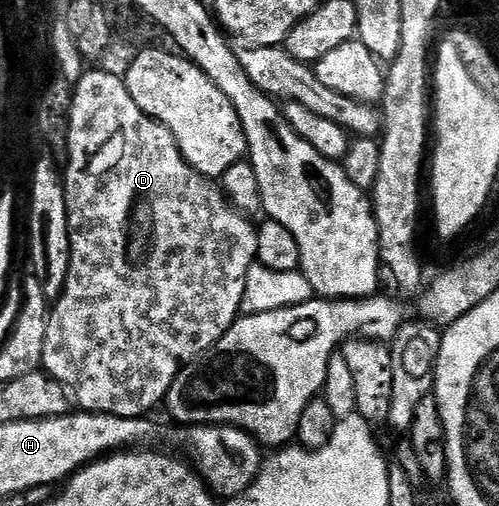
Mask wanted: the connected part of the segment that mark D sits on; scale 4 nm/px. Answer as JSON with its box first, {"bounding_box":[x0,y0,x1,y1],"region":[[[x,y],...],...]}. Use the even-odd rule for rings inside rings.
{"bounding_box":[42,70,258,418],"region":[[[87,70],[83,72],[80,82],[73,85],[74,101],[72,102],[72,110],[70,111],[70,133],[68,134],[68,155],[64,161],[64,187],[66,190],[66,213],[68,214],[68,226],[70,227],[70,265],[68,266],[68,278],[64,282],[64,290],[62,295],[57,300],[53,301],[52,307],[49,309],[50,317],[48,318],[48,330],[44,338],[44,354],[42,355],[42,363],[45,371],[49,372],[55,380],[66,387],[76,401],[77,407],[83,412],[99,412],[100,414],[116,414],[120,418],[136,418],[137,416],[146,416],[154,407],[161,405],[165,401],[168,390],[172,386],[172,382],[176,378],[176,374],[182,368],[182,365],[190,363],[196,357],[207,352],[213,344],[220,342],[220,338],[224,338],[224,334],[233,326],[235,320],[238,319],[242,312],[242,299],[244,298],[244,286],[248,282],[248,270],[258,258],[256,250],[256,238],[258,230],[253,220],[249,215],[237,212],[232,207],[230,201],[226,198],[226,193],[211,177],[201,176],[192,165],[187,162],[180,154],[180,150],[176,146],[176,138],[172,138],[172,134],[160,122],[156,122],[148,114],[144,114],[144,110],[140,110],[140,106],[136,106],[136,102],[132,102],[132,94],[128,94],[126,89],[126,81],[121,75],[113,76],[110,72],[93,72]]]}

